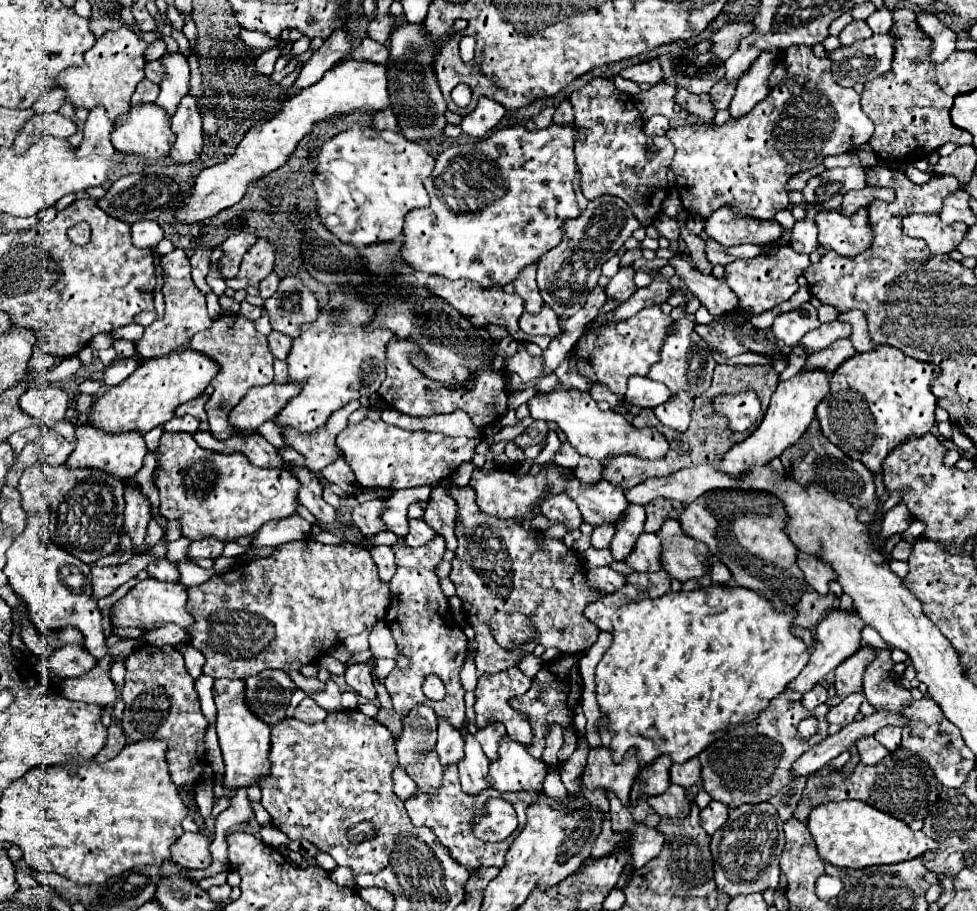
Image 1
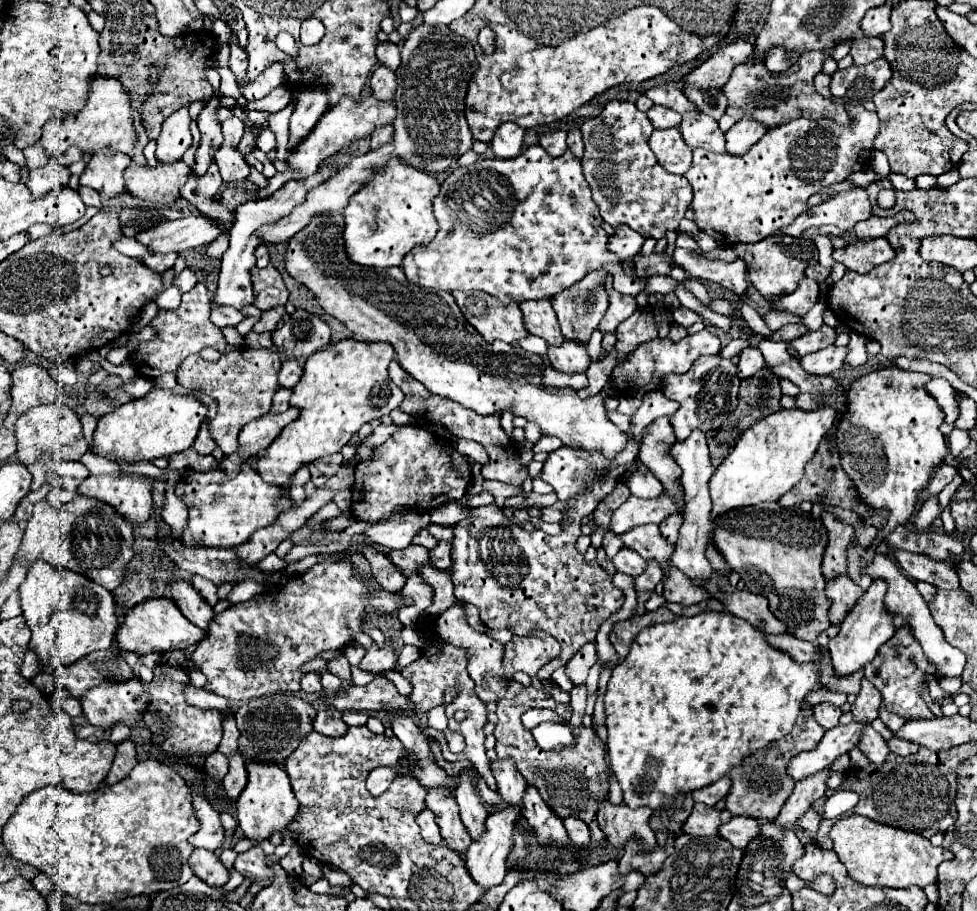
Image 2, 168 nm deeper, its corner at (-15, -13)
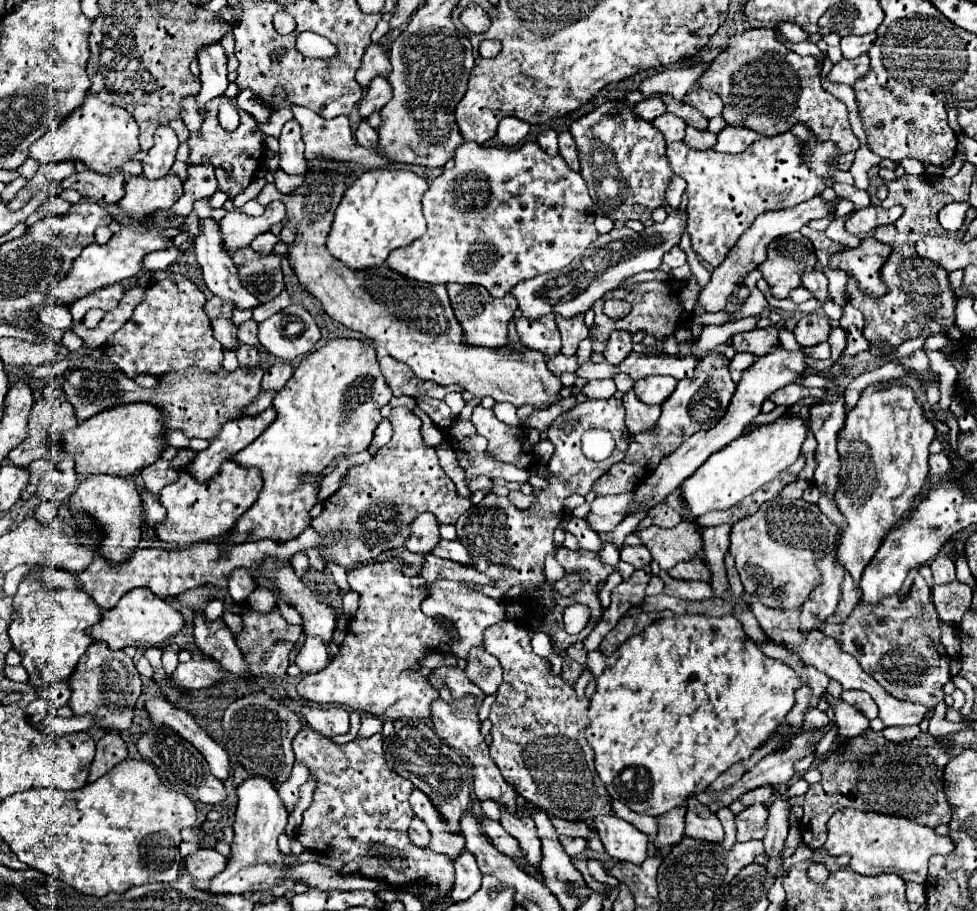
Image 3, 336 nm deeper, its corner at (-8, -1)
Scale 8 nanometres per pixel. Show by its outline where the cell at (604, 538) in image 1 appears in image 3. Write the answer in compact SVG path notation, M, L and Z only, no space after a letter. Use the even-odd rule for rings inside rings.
M623 547L621 549L621 561L631 563L635 569L641 569L651 563L651 555L647 547Z

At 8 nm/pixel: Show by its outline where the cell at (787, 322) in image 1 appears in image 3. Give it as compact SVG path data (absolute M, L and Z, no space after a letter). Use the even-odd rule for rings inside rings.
M809 313L809 315L801 317L801 321L793 333L795 333L795 339L801 347L813 347L813 345L827 341L827 337L831 333L831 325L829 325L827 317L817 315L817 313Z

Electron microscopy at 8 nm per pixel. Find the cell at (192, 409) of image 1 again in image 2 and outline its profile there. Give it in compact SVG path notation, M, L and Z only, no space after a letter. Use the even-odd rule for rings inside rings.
M204 421L204 423L200 425L198 437L196 437L196 441L194 441L194 449L196 449L200 455L208 455L208 453L214 451L214 447L216 447L216 441L212 439L212 435L210 435L210 431L208 431L208 421Z

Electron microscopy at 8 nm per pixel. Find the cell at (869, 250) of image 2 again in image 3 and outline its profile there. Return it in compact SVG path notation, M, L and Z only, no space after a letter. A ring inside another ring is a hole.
M865 237L859 247L839 251L831 257L831 269L841 269L857 281L861 293L869 297L883 297L887 287L881 281L879 273L887 257L891 255L891 247L879 243L873 237Z

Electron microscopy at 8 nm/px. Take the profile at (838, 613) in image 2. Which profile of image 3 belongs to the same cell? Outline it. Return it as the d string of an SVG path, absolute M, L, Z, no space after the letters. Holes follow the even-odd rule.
M845 573L843 577L843 583L841 583L841 599L839 599L839 605L837 605L837 611L835 615L831 615L827 619L827 623L843 623L851 611L855 609L855 605L861 601L861 589L853 583L853 579Z

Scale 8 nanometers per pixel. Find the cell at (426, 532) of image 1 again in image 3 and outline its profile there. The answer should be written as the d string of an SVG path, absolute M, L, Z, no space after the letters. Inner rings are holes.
M441 539L439 543L437 543L437 547L433 549L433 555L437 555L437 557L441 557L441 559L451 559L451 561L455 561L455 563L461 563L461 565L473 565L473 557L467 553L467 549L465 549L465 545L463 543L459 543L457 539L455 541L445 541L445 539Z

